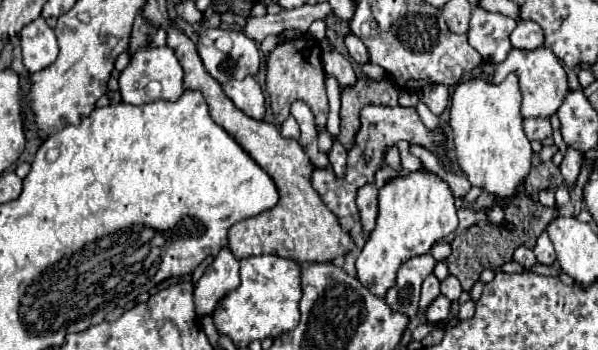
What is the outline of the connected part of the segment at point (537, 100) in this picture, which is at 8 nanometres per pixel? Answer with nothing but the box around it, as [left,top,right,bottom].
[492,48,568,118]

